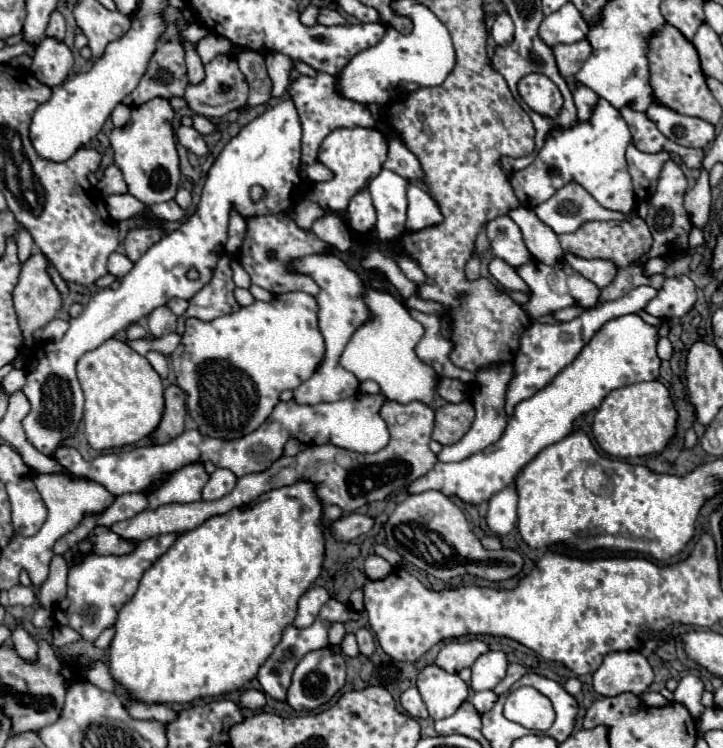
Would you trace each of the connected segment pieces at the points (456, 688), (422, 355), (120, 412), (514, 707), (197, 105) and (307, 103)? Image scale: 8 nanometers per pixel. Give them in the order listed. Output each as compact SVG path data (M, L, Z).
M426 665L418 673L416 687L434 721L454 715L468 697L468 685L460 679L460 675L440 671L436 665Z
M410 309L410 315L422 323L422 327L426 329L424 337L418 341L416 345L416 357L430 365L438 377L456 377L464 383L470 383L474 379L472 371L464 371L458 369L450 359L448 359L448 351L452 351L452 341L442 337L440 333L440 319L436 315L428 315L416 309Z
M108 339L102 343L98 349L88 351L80 361L78 361L78 379L86 397L84 403L84 433L92 449L104 451L104 449L114 449L122 445L136 443L150 433L156 431L162 411L164 411L164 385L160 375L152 369L148 359L136 351L132 351L124 341L118 339Z
M518 687L512 691L506 699L504 715L532 731L548 731L554 719L552 703L548 703L548 697L540 695L534 687Z
M218 55L210 63L206 63L204 69L206 69L204 81L200 81L198 85L186 87L184 97L186 97L186 103L192 111L196 111L198 115L204 115L204 117L222 117L226 113L230 113L232 109L240 109L246 105L248 85L246 85L246 79L240 73L238 63L232 55Z
M316 73L316 77L306 77L306 75L298 75L292 85L290 85L290 99L294 101L294 107L298 111L300 117L300 125L302 125L302 163L316 163L316 155L318 155L318 147L322 143L322 139L340 127L366 127L366 129L374 129L376 121L370 113L370 109L362 103L344 99L336 93L336 77L328 75L328 73Z

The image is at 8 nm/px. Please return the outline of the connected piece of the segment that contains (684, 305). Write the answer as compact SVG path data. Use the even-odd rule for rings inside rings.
M670 277L660 287L658 295L644 307L654 317L684 317L696 303L696 285L690 277Z

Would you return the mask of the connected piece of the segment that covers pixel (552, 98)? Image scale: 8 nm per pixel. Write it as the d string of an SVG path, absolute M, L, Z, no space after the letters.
M530 73L518 81L518 93L530 109L542 115L558 115L563 97L559 89L542 73Z

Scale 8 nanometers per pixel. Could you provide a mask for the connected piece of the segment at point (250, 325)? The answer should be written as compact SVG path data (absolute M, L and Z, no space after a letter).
M294 291L274 297L272 301L254 301L232 315L214 321L186 319L186 331L178 349L172 353L172 365L178 385L188 393L188 413L202 435L238 439L268 419L278 403L278 395L286 389L296 389L312 377L324 357L324 337L318 329L318 303L312 295Z

